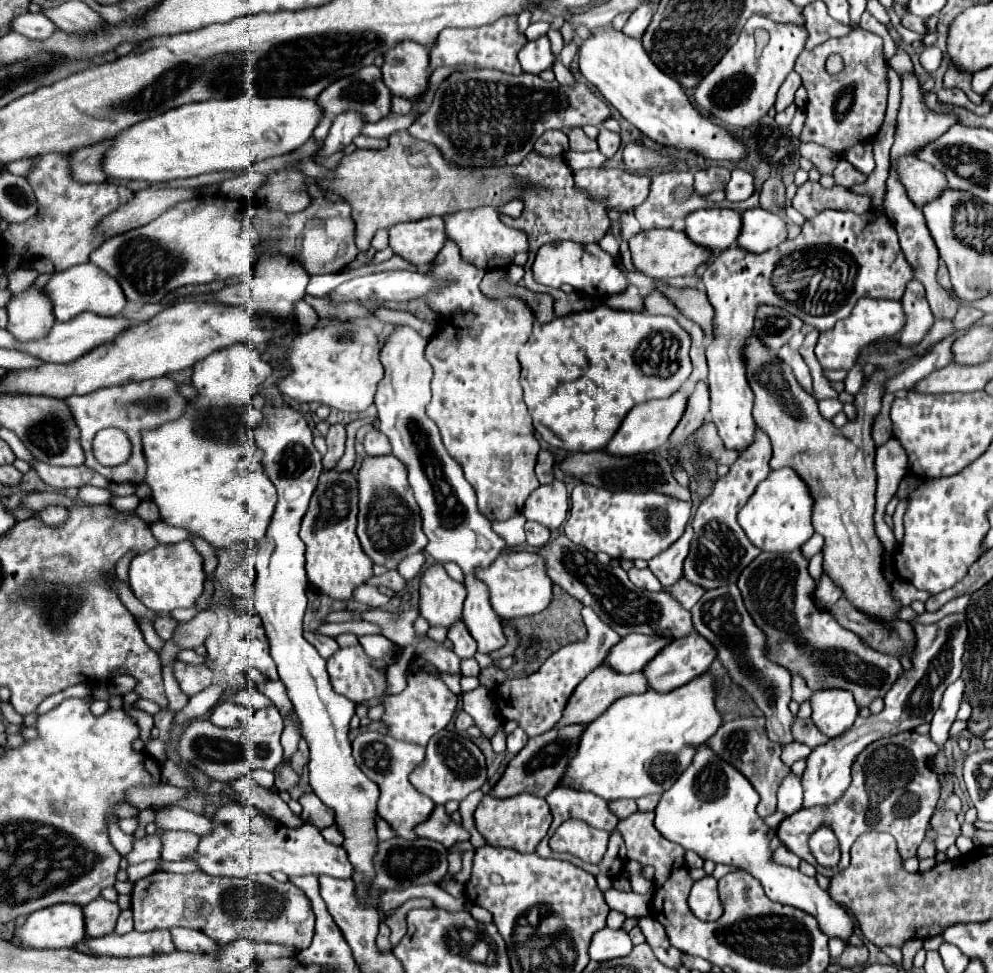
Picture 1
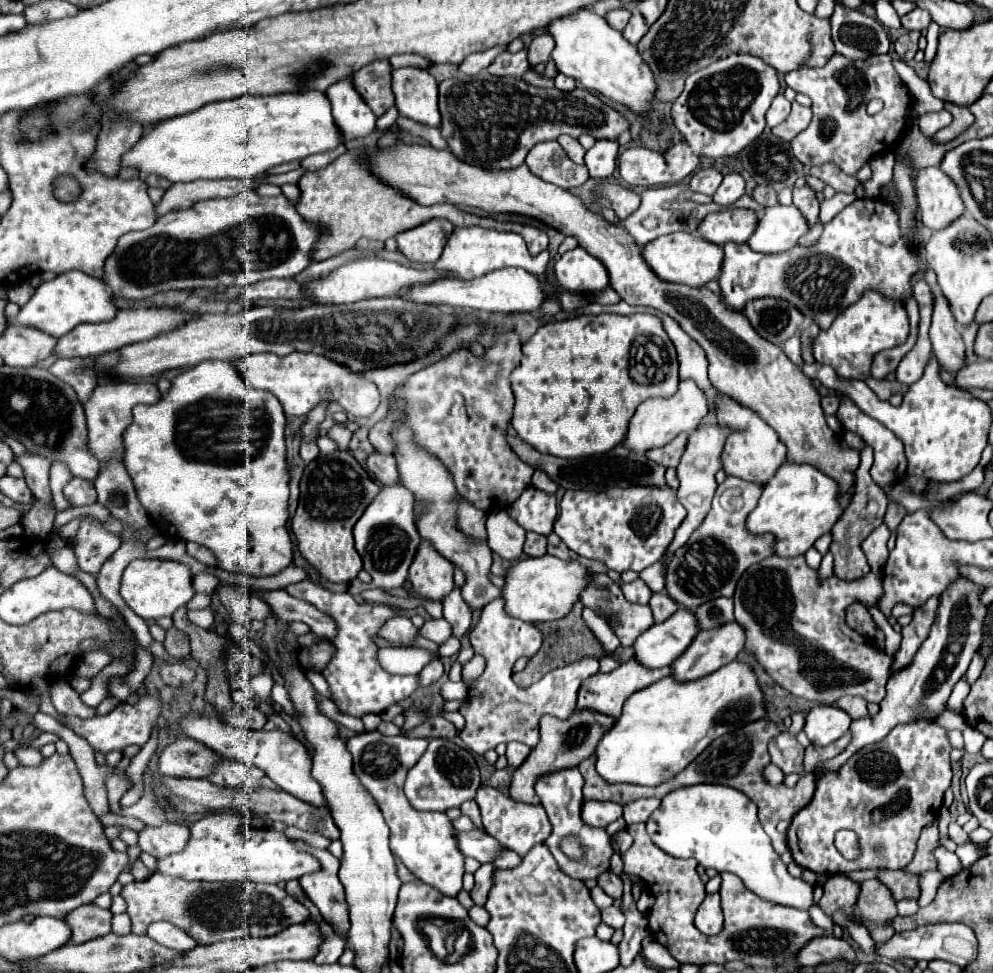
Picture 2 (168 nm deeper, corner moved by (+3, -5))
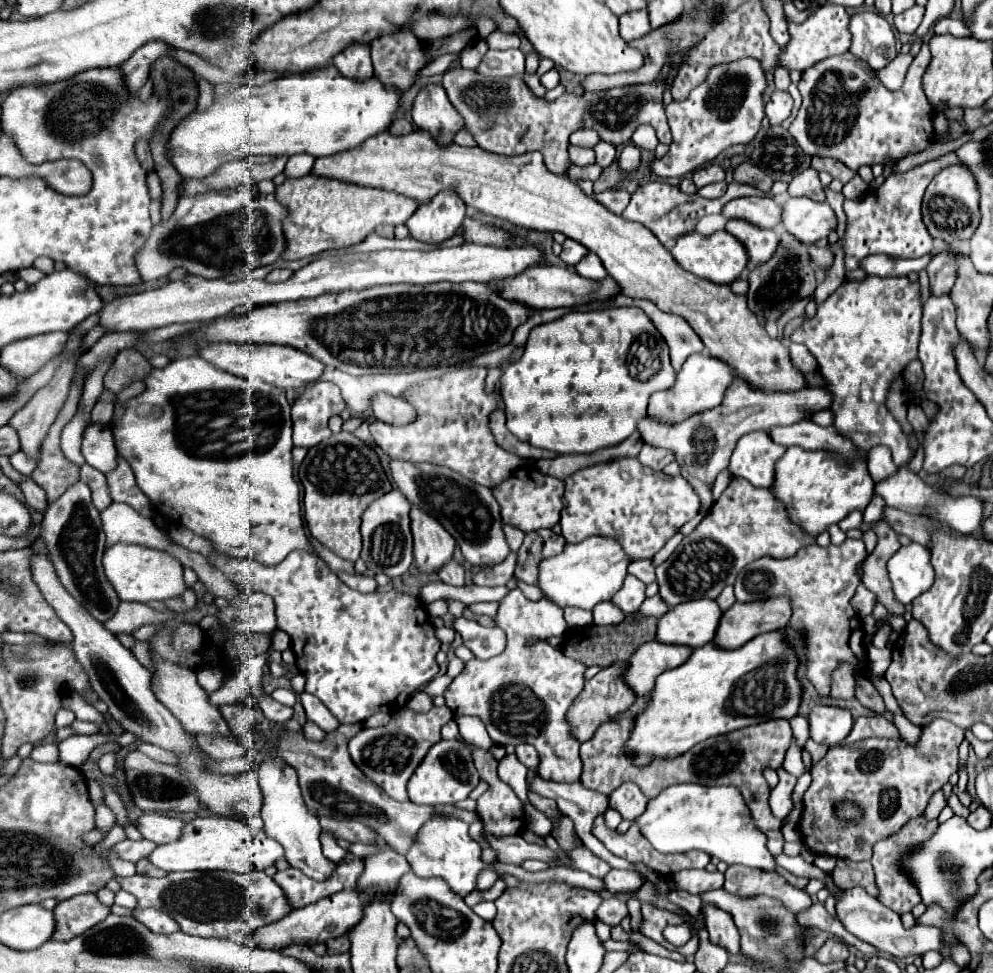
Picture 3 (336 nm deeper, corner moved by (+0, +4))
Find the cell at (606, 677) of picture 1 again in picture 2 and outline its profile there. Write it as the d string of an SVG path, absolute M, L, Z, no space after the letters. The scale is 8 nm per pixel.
M628 660L628 662L622 662L616 670L612 672L606 672L606 674L594 674L592 678L586 678L580 686L580 692L578 692L578 704L576 704L576 710L592 710L592 712L600 712L600 714L606 714L606 716L612 716L612 718L618 718L620 716L620 706L624 704L624 700L658 682L660 678L668 676L670 674L670 668L660 668L660 670L648 670L644 666L640 666L638 662L634 660Z

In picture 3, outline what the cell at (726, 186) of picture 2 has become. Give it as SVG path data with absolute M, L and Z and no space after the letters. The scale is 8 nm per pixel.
M721 181L721 183L711 183L711 185L701 187L701 189L697 191L697 195L705 197L705 199L717 199L717 197L721 197L721 195L725 193L725 189L727 189L727 183L725 183L725 181Z

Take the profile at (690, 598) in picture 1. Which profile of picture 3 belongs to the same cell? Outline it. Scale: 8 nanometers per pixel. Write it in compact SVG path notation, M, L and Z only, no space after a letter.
M655 595L655 597L643 601L643 605L641 605L641 609L639 609L639 617L657 617L657 619L659 619L659 617L663 617L667 611L669 611L667 603L661 601L659 595Z

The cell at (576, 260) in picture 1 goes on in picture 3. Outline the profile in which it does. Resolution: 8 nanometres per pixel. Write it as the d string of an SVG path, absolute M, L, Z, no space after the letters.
M565 239L565 243L561 247L563 247L563 251L561 251L559 257L569 267L577 265L583 259L583 253L587 253L587 249L583 245L579 245L577 241L573 241L573 239Z

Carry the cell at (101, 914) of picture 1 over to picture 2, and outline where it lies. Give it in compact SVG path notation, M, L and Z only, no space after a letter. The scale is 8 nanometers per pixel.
M84 904L76 910L72 910L72 914L68 914L68 918L64 918L64 920L72 928L74 944L88 942L92 938L100 938L102 934L108 934L112 930L110 928L112 912L98 908L96 904Z

